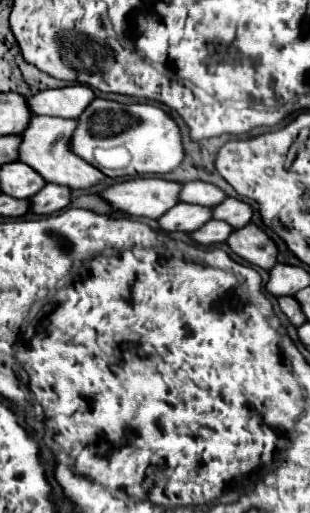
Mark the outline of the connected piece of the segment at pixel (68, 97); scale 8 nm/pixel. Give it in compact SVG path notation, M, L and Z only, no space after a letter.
M70 85L56 91L40 91L28 97L30 111L34 115L54 115L54 117L80 117L84 109L96 99L94 91L86 85Z

